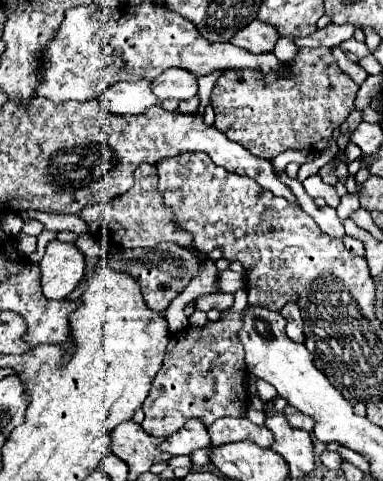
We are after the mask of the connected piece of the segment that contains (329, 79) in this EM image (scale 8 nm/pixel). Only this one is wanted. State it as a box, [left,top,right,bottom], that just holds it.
[211,48,359,160]

